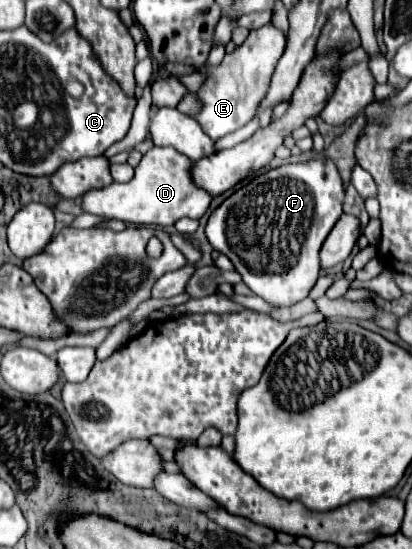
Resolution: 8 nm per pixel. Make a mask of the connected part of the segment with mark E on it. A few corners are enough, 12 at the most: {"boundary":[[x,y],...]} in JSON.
{"boundary":[[251,31],[197,93],[213,141],[253,119],[285,35]]}

